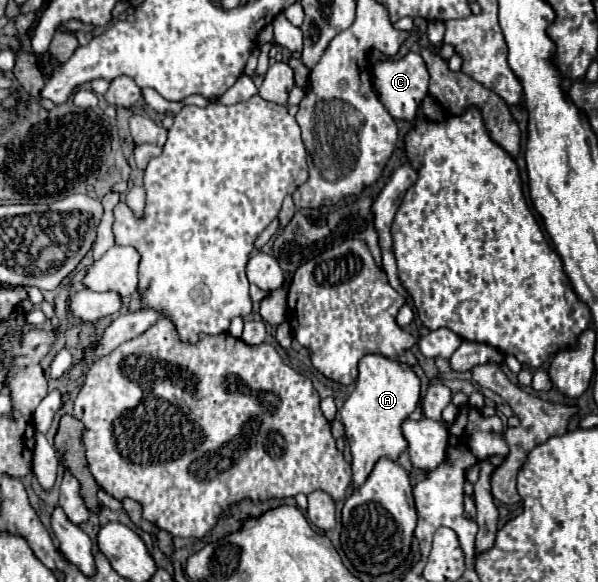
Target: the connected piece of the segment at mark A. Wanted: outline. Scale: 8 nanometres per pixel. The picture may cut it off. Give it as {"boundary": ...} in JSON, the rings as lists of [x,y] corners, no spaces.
{"boundary":[[[378,352],[360,358],[356,388],[340,410],[352,456],[352,480],[356,488],[368,478],[378,458],[398,460],[402,450],[408,448],[408,442],[402,434],[402,422],[416,410],[418,402],[420,378],[412,366]]]}

